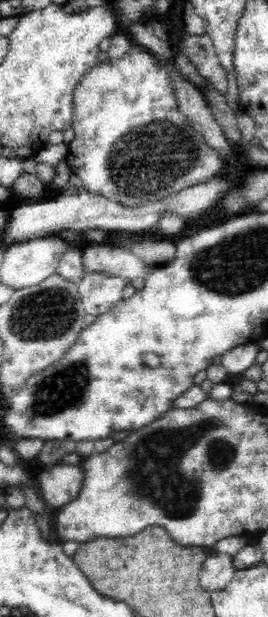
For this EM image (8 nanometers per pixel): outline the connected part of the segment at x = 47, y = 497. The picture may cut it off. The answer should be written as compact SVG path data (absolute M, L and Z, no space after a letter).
M57 463L53 468L47 468L47 471L39 471L39 473L35 473L39 477L37 489L47 506L62 508L79 495L84 478L83 470L79 465Z

